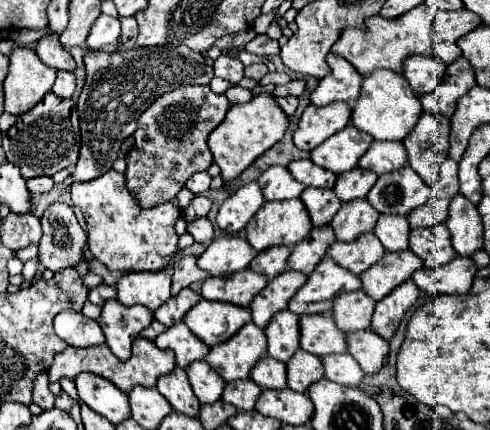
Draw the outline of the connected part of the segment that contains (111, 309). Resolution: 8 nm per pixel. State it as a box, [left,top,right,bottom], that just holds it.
[99,299,153,361]

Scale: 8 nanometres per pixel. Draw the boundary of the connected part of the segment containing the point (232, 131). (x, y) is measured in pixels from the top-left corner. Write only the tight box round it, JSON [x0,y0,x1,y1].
[209,93,289,181]

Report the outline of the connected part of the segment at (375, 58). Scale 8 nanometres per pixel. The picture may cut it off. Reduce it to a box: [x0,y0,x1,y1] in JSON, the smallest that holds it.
[331,3,435,77]

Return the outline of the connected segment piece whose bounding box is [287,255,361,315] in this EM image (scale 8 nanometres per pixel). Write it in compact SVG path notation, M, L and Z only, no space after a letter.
M325 255L323 263L319 263L319 267L307 277L307 283L293 295L287 309L295 315L329 313L331 309L311 309L311 303L331 301L339 293L357 289L361 289L361 279Z

